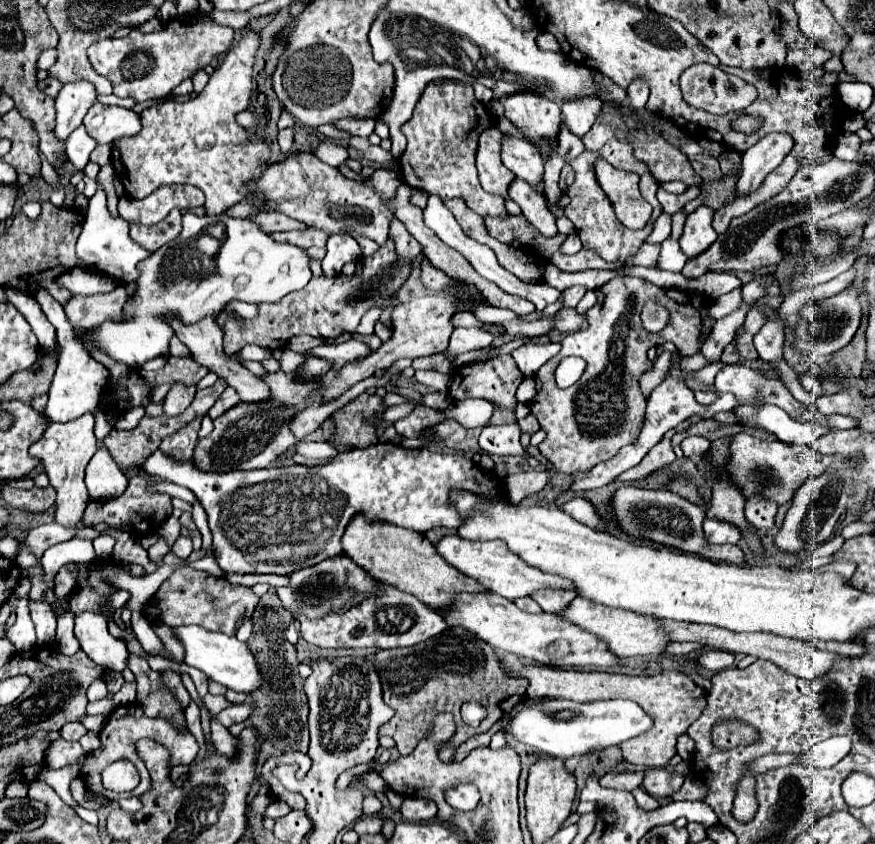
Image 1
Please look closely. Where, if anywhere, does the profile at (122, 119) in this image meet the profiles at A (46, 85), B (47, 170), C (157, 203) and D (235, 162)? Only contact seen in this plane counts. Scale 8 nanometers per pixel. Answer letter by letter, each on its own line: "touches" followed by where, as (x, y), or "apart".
A: apart
B: apart
C: apart
D: touches (133, 134)

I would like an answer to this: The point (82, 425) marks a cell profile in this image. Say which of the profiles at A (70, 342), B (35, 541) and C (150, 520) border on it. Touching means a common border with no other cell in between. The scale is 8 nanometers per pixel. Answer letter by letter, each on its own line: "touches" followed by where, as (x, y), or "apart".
A: touches (80, 416)
B: touches (65, 524)
C: touches (83, 511)

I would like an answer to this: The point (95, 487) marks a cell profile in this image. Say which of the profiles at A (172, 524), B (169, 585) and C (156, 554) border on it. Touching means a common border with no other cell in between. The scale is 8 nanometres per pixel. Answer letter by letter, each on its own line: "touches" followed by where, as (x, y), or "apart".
A: apart
B: apart
C: apart

